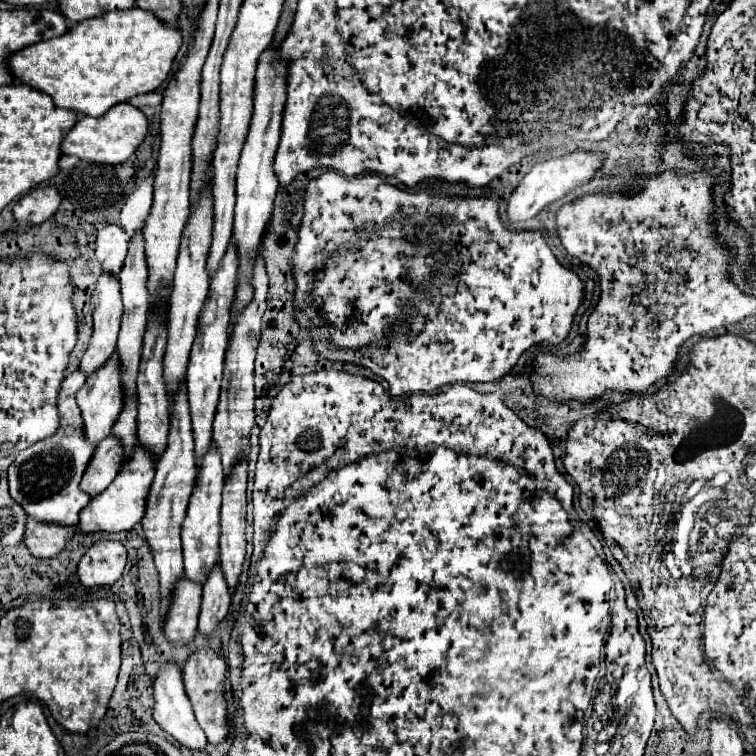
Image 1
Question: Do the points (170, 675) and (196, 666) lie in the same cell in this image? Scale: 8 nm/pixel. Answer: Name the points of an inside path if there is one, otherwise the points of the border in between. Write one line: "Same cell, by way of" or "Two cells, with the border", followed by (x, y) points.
Two cells, with the border (181, 668), (185, 692), (191, 701), (198, 725), (205, 732), (209, 744)

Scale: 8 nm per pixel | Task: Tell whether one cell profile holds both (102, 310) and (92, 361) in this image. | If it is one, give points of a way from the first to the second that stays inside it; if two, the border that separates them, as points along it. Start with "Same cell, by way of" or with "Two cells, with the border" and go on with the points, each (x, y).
Same cell, by way of (102, 337)

